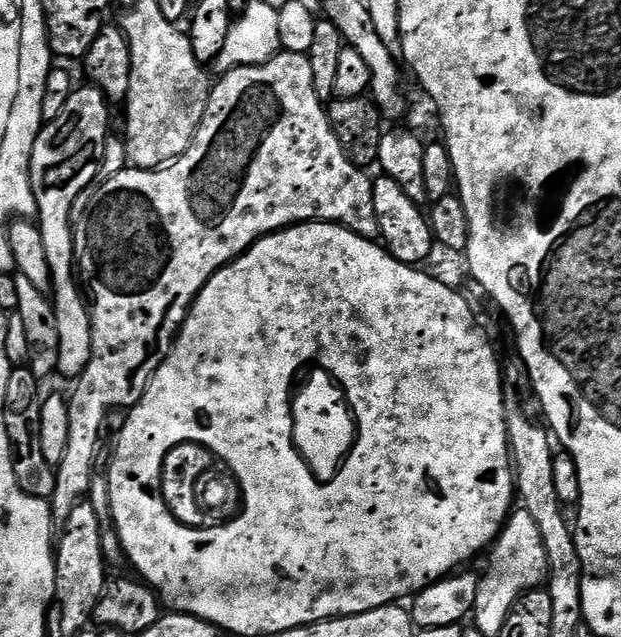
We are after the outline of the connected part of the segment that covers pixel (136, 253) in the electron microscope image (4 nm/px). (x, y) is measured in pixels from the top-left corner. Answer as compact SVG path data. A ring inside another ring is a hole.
M278 51L271 59L258 65L248 65L231 69L220 74L215 84L209 91L209 102L205 108L205 114L201 120L193 141L189 144L189 150L182 157L170 161L168 165L160 169L134 169L126 167L118 174L111 175L95 190L87 207L76 214L72 222L73 227L73 259L75 273L83 286L84 296L89 306L89 318L91 319L91 359L87 363L84 373L76 378L77 390L68 394L67 404L69 407L69 426L67 427L67 451L63 451L63 459L55 466L57 482L51 498L53 516L58 522L64 523L67 515L80 501L86 500L91 487L91 475L93 466L99 460L97 444L101 441L101 428L105 425L105 416L112 409L128 411L143 399L143 391L147 391L147 383L155 375L155 371L163 363L163 359L169 353L173 345L173 338L181 329L189 308L193 306L194 299L199 291L225 265L242 257L255 242L270 233L277 233L280 229L288 229L291 225L304 225L307 221L329 221L333 225L341 225L357 233L360 237L370 239L378 236L377 220L375 219L375 203L373 202L373 181L368 177L364 168L352 165L339 147L339 139L335 139L335 131L331 131L329 114L326 106L315 95L315 79L311 79L311 71L307 67L307 57L304 53L286 53Z

